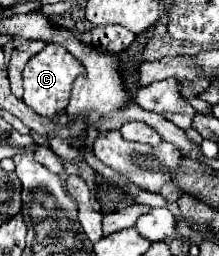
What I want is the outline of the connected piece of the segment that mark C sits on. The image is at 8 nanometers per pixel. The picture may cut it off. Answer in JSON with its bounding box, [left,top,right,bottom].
[22,43,84,117]

